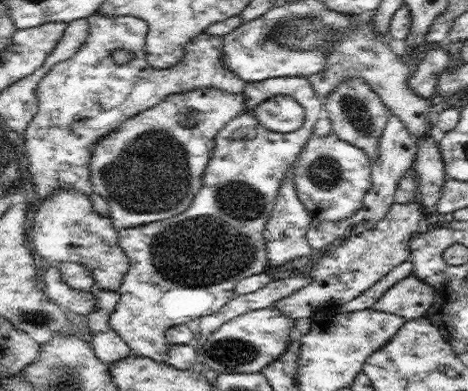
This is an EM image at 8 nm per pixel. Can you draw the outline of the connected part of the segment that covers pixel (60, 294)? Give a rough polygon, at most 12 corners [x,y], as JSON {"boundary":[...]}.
{"boundary":[[55,265],[41,278],[47,297],[65,311],[86,316],[92,292],[71,287]]}

